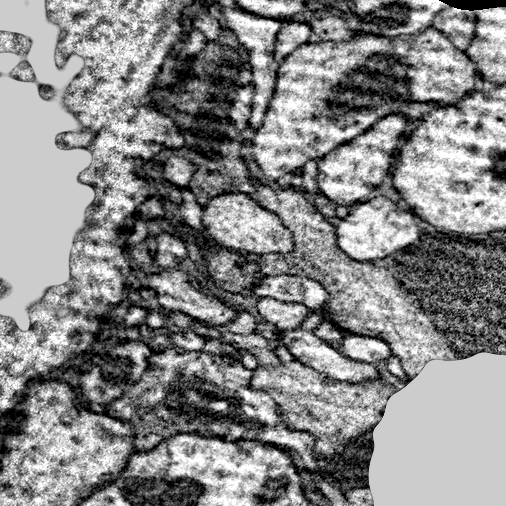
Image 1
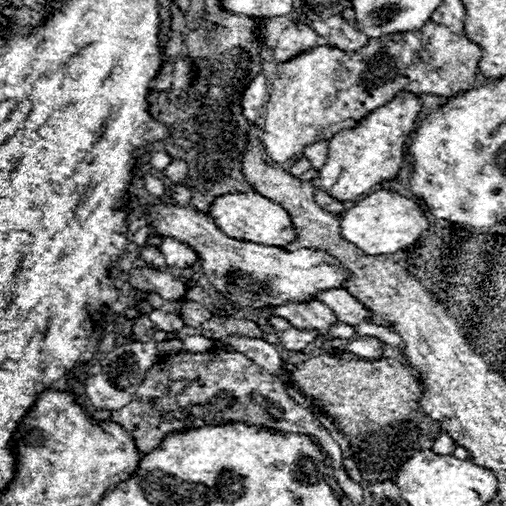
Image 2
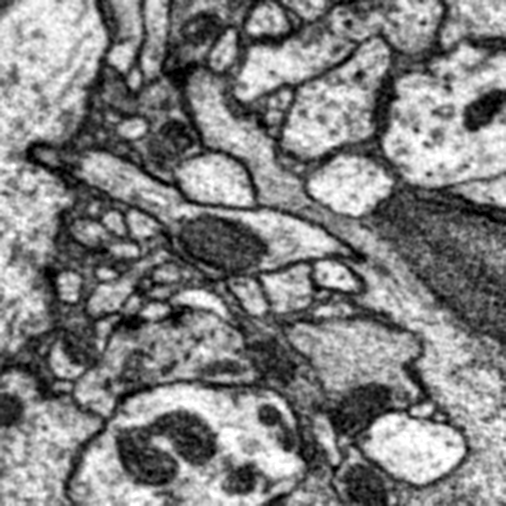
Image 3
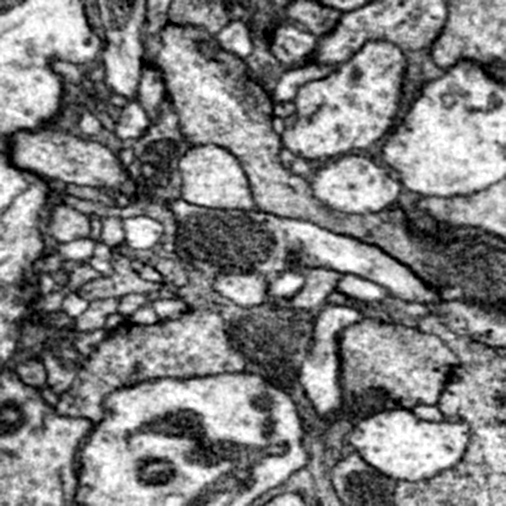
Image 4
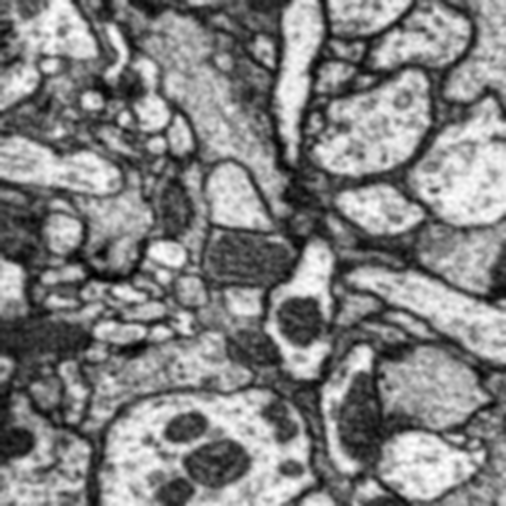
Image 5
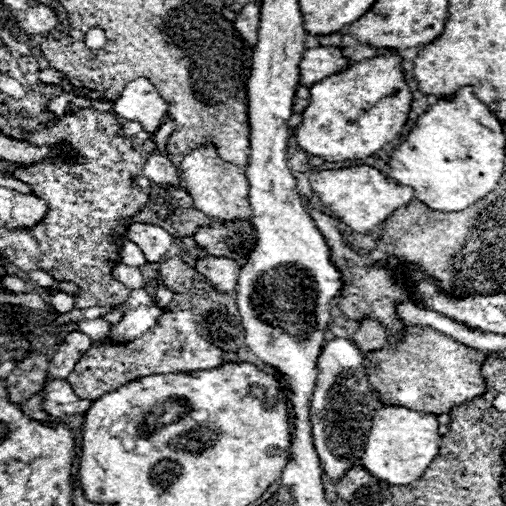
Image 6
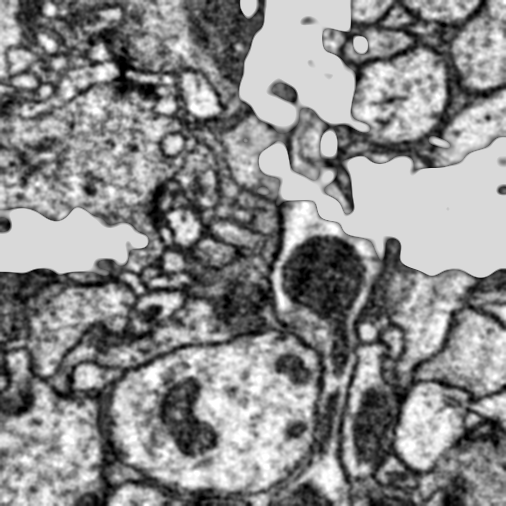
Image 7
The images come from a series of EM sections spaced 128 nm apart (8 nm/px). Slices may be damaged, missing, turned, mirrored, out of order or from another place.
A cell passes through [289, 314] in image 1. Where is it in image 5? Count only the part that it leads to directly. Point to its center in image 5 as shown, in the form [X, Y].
[352, 307]

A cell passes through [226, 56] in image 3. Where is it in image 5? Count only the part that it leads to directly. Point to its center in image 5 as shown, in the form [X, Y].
[263, 47]

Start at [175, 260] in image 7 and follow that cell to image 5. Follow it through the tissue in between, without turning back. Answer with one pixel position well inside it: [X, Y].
[123, 291]

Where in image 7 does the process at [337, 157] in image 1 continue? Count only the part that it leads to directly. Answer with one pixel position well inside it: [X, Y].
[401, 101]

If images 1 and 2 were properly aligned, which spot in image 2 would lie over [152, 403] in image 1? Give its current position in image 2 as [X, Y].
[166, 403]

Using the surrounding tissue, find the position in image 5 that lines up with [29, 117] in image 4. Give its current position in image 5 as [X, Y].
[50, 132]

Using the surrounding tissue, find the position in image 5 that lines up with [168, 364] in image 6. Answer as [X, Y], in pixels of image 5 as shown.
[185, 381]

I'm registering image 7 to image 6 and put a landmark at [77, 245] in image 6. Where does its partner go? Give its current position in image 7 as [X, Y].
[114, 215]

